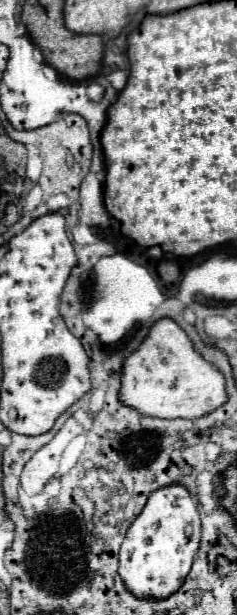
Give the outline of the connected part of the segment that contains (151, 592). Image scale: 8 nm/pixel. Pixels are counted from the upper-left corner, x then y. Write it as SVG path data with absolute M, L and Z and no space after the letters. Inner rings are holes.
M172 483L150 493L142 513L132 521L120 547L118 573L136 597L162 599L178 591L186 579L200 541L200 513L190 491Z

